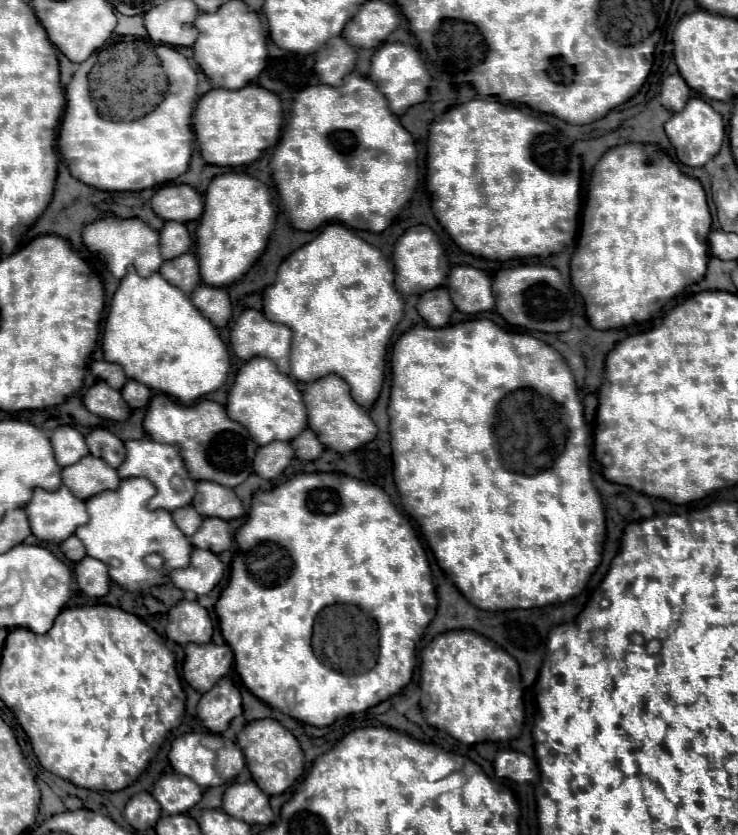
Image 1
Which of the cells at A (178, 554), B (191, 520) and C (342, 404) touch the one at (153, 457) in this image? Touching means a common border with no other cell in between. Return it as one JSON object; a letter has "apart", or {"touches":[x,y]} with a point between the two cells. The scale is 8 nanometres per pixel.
{"A":{"touches":[153,496]},"B":{"touches":[181,506]},"C":"apart"}

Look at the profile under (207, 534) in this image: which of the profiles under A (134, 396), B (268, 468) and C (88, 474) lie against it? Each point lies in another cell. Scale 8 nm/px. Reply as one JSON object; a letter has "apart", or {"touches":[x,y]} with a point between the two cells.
{"A":"apart","B":"apart","C":"apart"}

